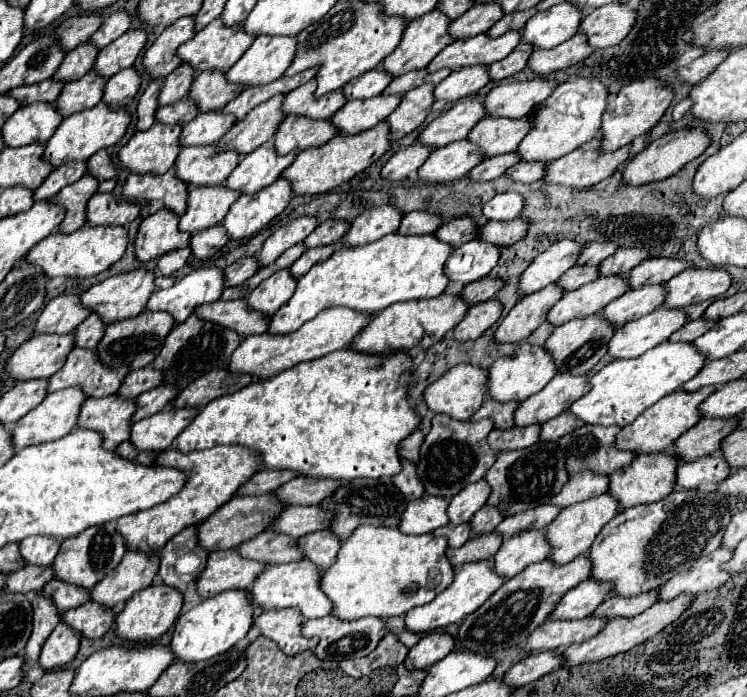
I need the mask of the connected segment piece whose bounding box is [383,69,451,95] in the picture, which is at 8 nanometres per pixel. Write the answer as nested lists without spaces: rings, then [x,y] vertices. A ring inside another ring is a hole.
[[[427,69],[409,71],[409,73],[397,77],[383,93],[389,93],[389,95],[393,95],[393,93],[407,93],[407,91],[411,91],[413,87],[419,87],[419,85],[423,85],[423,83],[433,83],[433,85],[437,85],[437,83],[439,83],[441,79],[445,79],[449,73],[451,73],[451,69],[441,69],[441,71],[435,71],[435,73],[429,73]]]

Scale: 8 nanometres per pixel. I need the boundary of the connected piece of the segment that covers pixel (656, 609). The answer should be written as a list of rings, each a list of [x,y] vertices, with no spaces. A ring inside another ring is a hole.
[[[683,593],[679,597],[675,597],[673,601],[657,601],[655,605],[651,605],[649,609],[645,609],[643,613],[635,615],[635,617],[621,617],[621,619],[611,619],[605,629],[601,633],[597,633],[595,637],[591,637],[589,641],[583,643],[575,643],[569,645],[565,649],[565,665],[579,665],[579,663],[589,663],[589,661],[601,661],[607,657],[613,657],[617,653],[625,653],[637,645],[641,645],[643,641],[651,639],[653,635],[657,635],[659,631],[663,631],[667,625],[671,625],[675,619],[679,619],[683,615],[685,609],[689,609],[689,605],[693,603],[693,595]]]

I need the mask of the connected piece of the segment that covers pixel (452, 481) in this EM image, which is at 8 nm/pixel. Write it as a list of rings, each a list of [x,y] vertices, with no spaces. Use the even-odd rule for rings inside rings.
[[[435,415],[431,421],[431,431],[421,447],[421,459],[417,463],[417,473],[429,495],[439,495],[451,499],[465,485],[479,481],[497,461],[497,451],[489,447],[487,437],[493,431],[493,419],[481,421],[457,421],[447,415]]]

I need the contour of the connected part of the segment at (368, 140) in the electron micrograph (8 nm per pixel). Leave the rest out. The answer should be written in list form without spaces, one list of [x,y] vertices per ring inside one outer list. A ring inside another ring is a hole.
[[[381,121],[377,127],[361,131],[357,135],[345,135],[339,133],[331,141],[327,141],[321,147],[309,147],[303,149],[297,159],[281,173],[281,177],[287,177],[291,181],[295,195],[317,195],[331,191],[339,187],[341,183],[349,181],[363,169],[367,169],[371,163],[381,159],[391,149],[391,129],[385,121]]]

